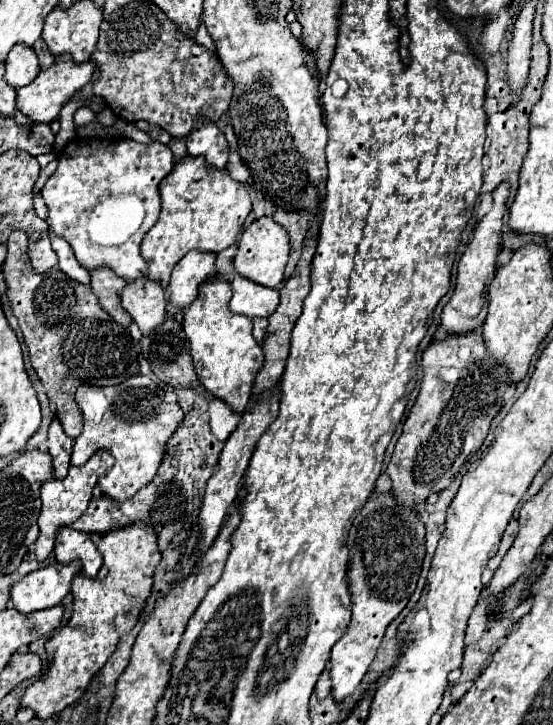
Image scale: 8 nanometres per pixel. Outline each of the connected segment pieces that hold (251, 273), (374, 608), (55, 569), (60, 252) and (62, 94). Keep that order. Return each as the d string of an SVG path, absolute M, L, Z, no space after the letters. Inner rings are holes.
M259 217L249 227L243 229L239 239L239 251L233 259L235 273L239 273L245 279L251 279L265 287L277 287L283 281L283 269L287 265L289 257L289 237L287 231L281 229L271 217Z
M373 493L353 521L347 547L351 551L347 579L353 619L345 635L331 649L329 675L333 681L333 699L337 703L353 695L377 653L387 625L403 611L415 591L425 557L425 525L419 523L413 509L397 505L391 493Z
M71 561L67 565L55 563L25 575L11 587L13 605L21 613L41 611L59 605L71 591L71 581L79 571L81 561Z
M51 237L51 243L53 243L53 251L59 257L59 269L67 277L71 277L73 281L89 285L89 271L81 269L81 265L77 265L77 259L73 257L73 251L69 249L69 243L61 241L61 237Z
M63 53L61 57L55 57L55 63L45 69L39 71L39 75L35 77L35 81L31 85L25 85L17 91L17 109L31 119L33 123L51 123L59 119L59 111L61 107L73 99L73 95L77 95L83 85L87 85L91 81L95 65L89 63L75 63L73 57L69 53Z

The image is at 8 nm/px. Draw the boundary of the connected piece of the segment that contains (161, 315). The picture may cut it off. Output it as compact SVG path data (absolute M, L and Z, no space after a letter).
M143 277L141 281L129 281L121 295L123 309L139 325L143 335L151 335L165 321L165 291L159 281Z

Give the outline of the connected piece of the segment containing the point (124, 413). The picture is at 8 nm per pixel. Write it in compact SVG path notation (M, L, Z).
M133 375L115 387L81 385L75 393L75 401L83 413L85 427L73 443L71 465L81 467L95 451L109 451L115 457L115 465L105 477L101 477L99 489L105 497L119 503L131 499L157 473L167 453L167 441L183 421L181 407L169 403L165 391L143 375Z

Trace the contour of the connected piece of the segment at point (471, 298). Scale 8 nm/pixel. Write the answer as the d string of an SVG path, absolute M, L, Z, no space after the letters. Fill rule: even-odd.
M499 185L493 191L493 207L477 223L477 227L473 231L473 239L469 241L467 251L459 259L455 291L441 313L441 327L445 329L445 335L463 335L469 331L477 331L483 325L485 289L489 287L489 281L493 281L493 277L495 277L495 261L497 261L497 253L499 253L499 239L501 239L501 225L503 225L507 197L509 197L509 185Z

